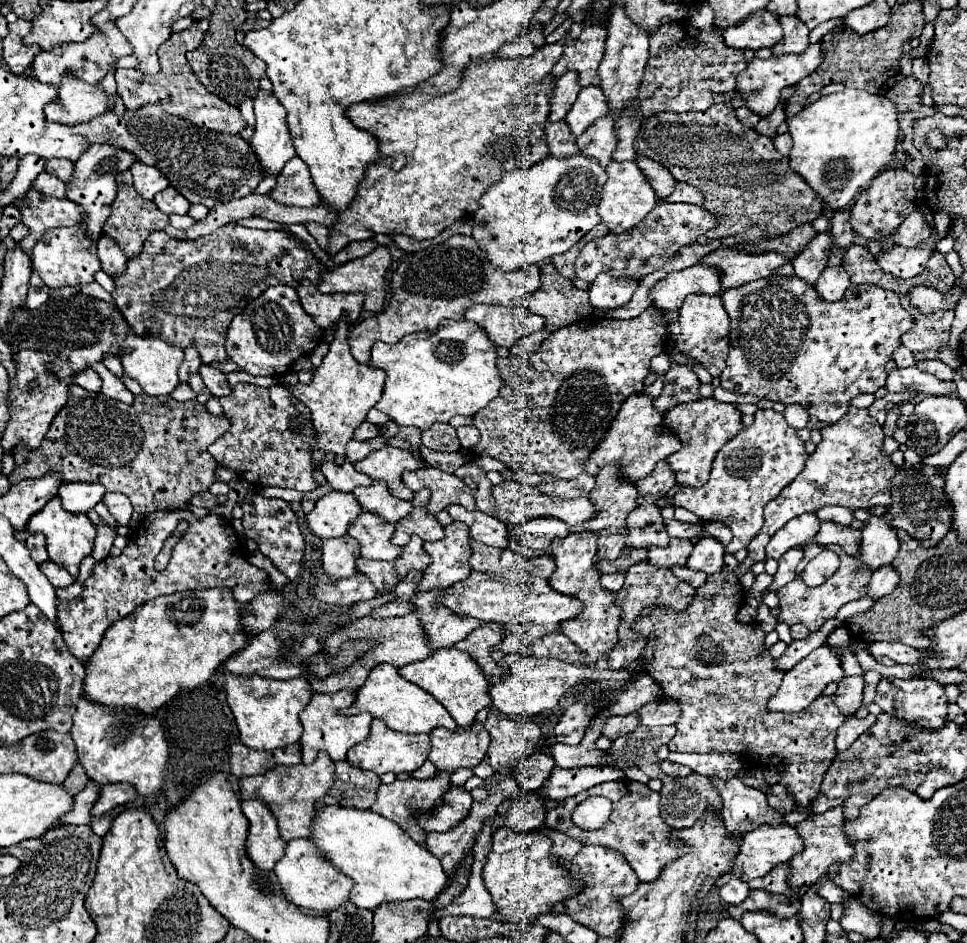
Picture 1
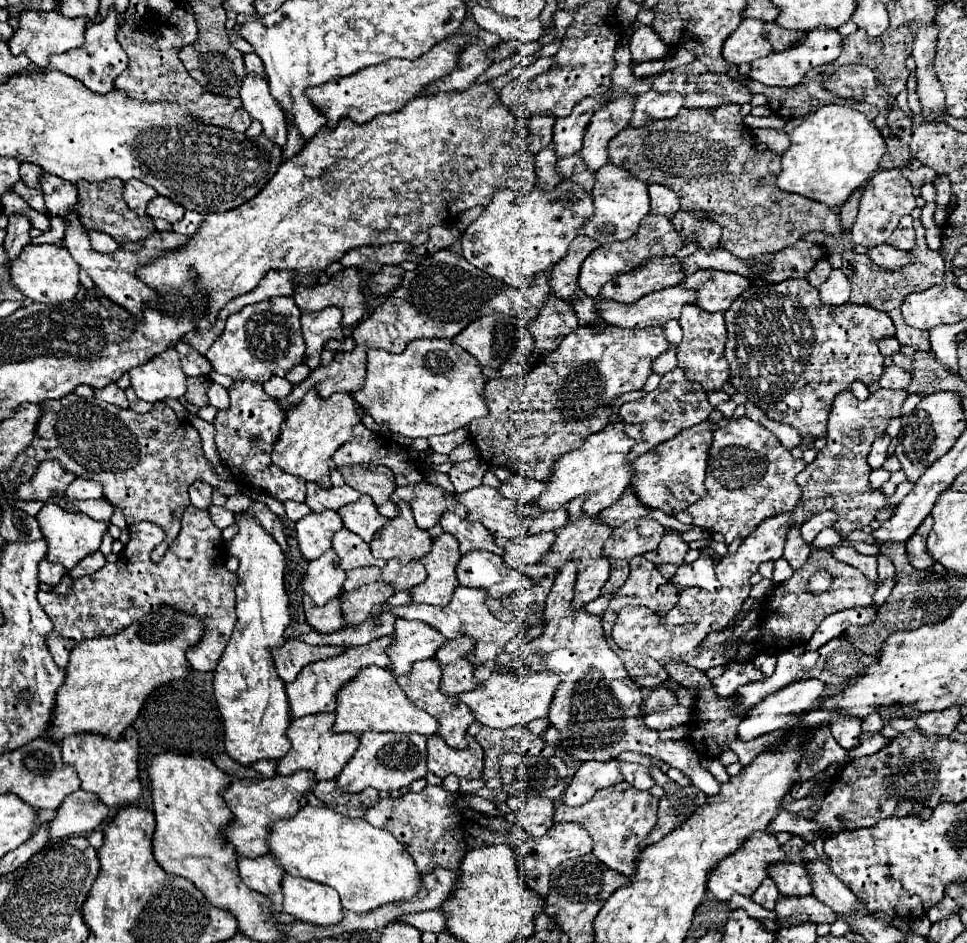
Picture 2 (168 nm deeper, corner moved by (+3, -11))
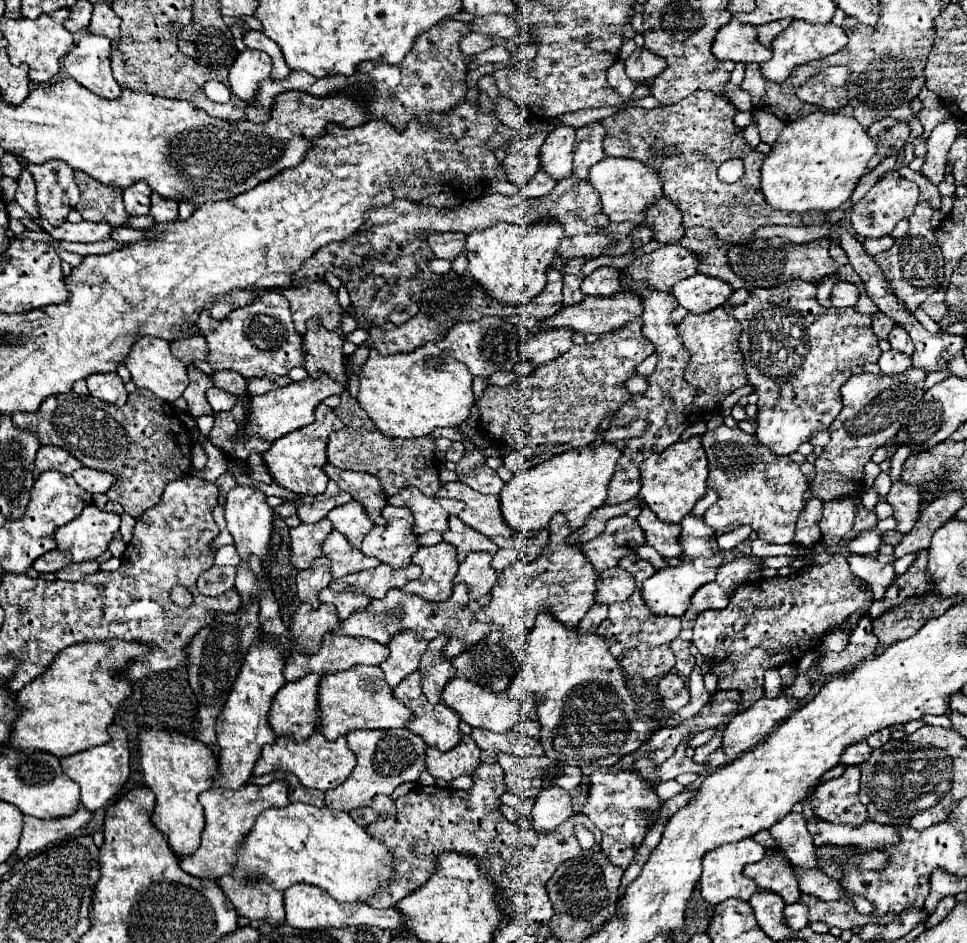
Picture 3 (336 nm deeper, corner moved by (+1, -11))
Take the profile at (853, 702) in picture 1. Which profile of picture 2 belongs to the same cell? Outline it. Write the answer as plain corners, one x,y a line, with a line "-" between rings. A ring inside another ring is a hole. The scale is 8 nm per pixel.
836,717
830,725
830,731
842,749
850,751
850,749
858,747
860,721
852,721
852,717

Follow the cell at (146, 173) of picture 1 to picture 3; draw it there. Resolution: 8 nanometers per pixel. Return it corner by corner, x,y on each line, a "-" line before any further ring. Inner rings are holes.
136,181
124,189
124,205
130,215
148,215
150,213
150,195
152,189
144,181

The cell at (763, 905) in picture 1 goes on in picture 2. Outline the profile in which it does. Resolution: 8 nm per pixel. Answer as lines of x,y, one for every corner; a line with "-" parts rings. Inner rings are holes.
812,895
806,897
780,897
776,903
776,913
778,913
778,925
780,927
790,927
790,925
800,925
804,921
810,923
834,923
836,915
828,905
818,901

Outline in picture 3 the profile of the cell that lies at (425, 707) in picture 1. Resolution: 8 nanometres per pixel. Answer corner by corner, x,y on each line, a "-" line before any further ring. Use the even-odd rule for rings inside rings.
356,665
346,671
324,675
320,683
318,703
322,717
322,735
330,741
356,729
398,729
412,719
412,713
408,713
406,705
402,705
402,701
394,697
392,687
386,685
382,669
372,665

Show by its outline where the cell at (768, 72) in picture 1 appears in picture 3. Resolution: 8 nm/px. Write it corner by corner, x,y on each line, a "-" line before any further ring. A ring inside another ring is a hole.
794,19
790,23
788,29
784,29
772,43
772,59
762,63
760,69
762,69
762,77
766,81
772,81
772,83
782,83
790,77
790,73
798,67
798,65
806,65
810,61
818,61
818,59
824,59
836,51
840,51
844,45
848,43
848,37
846,33
842,31
842,27
836,27
836,25
810,25
810,23
804,23
800,19

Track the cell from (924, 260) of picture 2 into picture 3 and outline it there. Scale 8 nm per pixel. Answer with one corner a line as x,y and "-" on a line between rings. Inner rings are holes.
922,201
916,207
914,215
908,219
910,221
908,235
904,239
898,239
894,247
888,249
886,253
876,255
878,267
886,275
886,281
892,293
906,305
906,311
910,315
914,315
914,309
918,309
920,303
926,301
926,297
930,297
944,281
944,259
942,259
940,247
936,245
930,217
932,217
932,207

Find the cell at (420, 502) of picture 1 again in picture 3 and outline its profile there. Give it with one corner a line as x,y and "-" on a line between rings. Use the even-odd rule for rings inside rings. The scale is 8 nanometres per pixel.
386,505
382,509
386,517
384,527
374,527
362,541
360,551
366,557
376,557
392,569
402,569
412,563
412,555
420,547
414,529
414,517
406,507

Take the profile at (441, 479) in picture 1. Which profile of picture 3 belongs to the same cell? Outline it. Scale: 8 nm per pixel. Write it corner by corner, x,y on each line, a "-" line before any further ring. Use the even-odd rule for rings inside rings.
404,487
400,493
388,497
390,505
396,507
410,507
414,513
414,533
422,535
428,531
444,533
448,529
448,515
458,515
464,505
456,499
440,499
428,497
416,487

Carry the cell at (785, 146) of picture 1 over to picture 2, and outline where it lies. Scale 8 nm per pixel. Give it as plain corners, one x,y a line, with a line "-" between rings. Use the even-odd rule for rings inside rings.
756,129
754,133
756,133
758,141
764,141
768,145
768,149
778,155
782,155
790,145
788,135
782,129

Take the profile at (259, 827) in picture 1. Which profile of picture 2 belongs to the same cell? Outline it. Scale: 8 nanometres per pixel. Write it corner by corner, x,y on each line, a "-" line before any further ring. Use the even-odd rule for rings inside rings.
270,855
256,857
256,859
246,859
238,857
238,873
240,879
254,891
268,895
270,899
270,911
280,913
282,911
282,869
276,865
276,859

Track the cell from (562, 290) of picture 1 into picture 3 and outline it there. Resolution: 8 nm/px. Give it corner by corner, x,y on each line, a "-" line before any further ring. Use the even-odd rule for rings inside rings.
546,329
532,335
522,347
522,359
532,361
534,365
548,363
572,347
572,329

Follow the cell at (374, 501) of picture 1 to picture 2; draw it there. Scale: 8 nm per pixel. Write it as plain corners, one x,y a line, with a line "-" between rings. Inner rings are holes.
360,497
356,503
344,505
338,515
342,517
342,523
346,529
350,529
352,533
360,535
366,543
372,541
374,533
378,529
384,527
384,523
388,521
386,517
380,517
380,513
376,511
376,507
372,505
372,501
368,501
368,497

